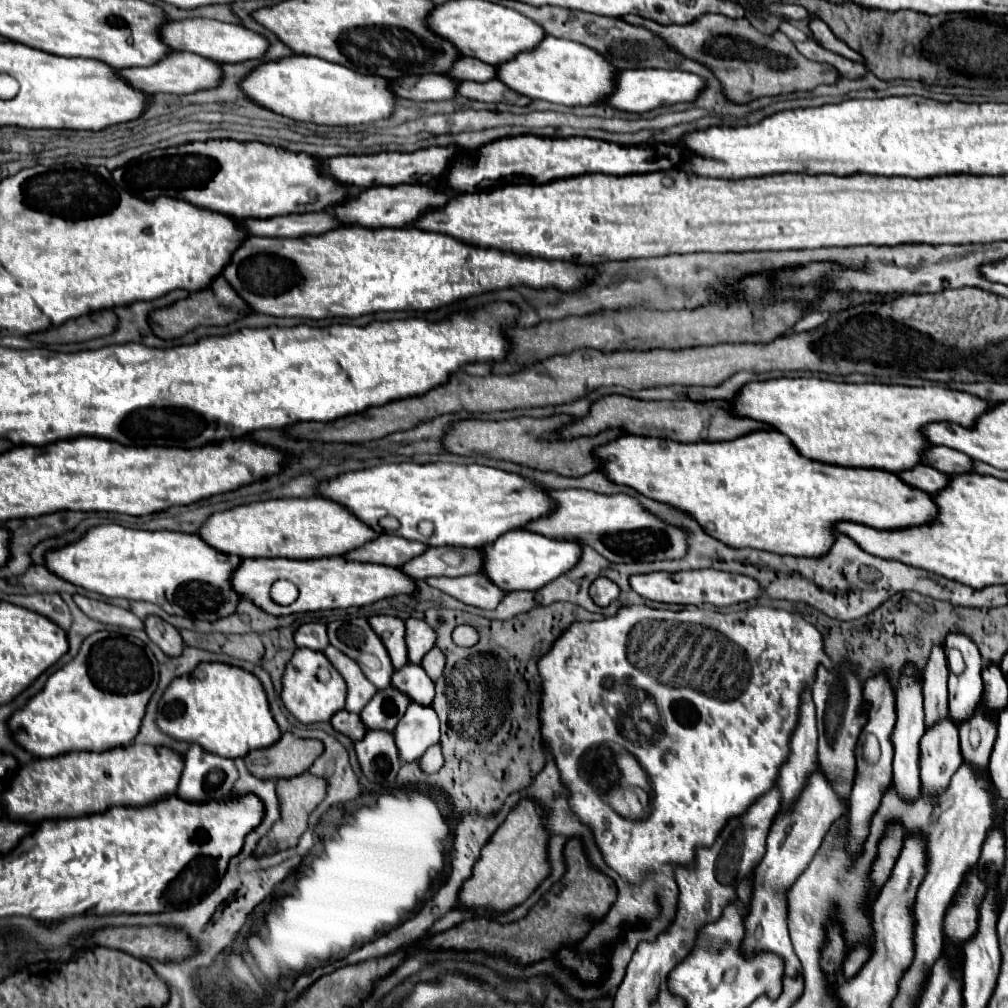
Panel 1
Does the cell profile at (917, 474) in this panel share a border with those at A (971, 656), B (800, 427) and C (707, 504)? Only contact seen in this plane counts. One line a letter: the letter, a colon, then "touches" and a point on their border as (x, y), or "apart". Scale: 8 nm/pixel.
A: apart
B: touches (911, 468)
C: touches (915, 485)

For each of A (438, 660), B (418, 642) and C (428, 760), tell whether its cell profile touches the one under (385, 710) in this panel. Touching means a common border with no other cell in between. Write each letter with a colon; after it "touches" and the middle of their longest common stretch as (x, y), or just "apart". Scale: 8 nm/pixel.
A: apart
B: apart
C: apart

